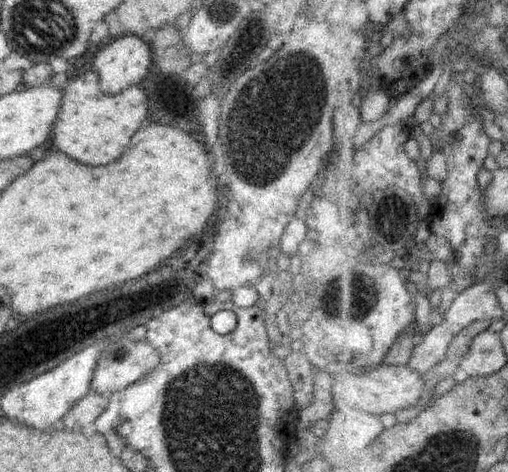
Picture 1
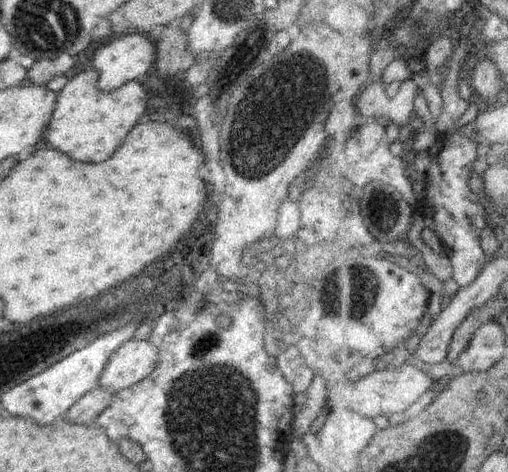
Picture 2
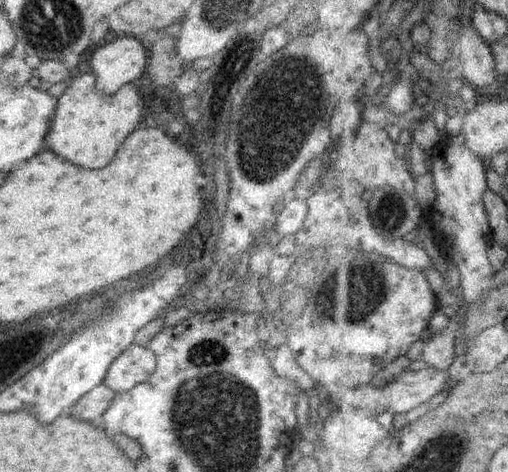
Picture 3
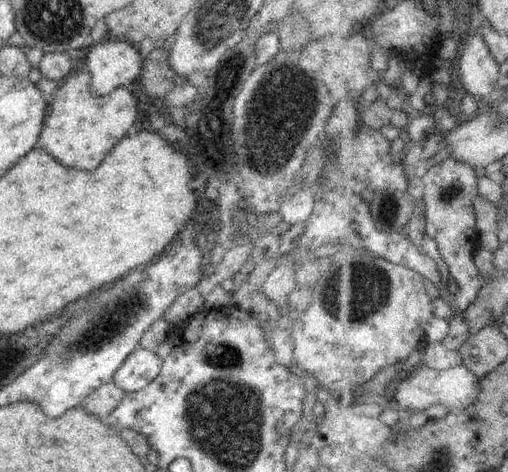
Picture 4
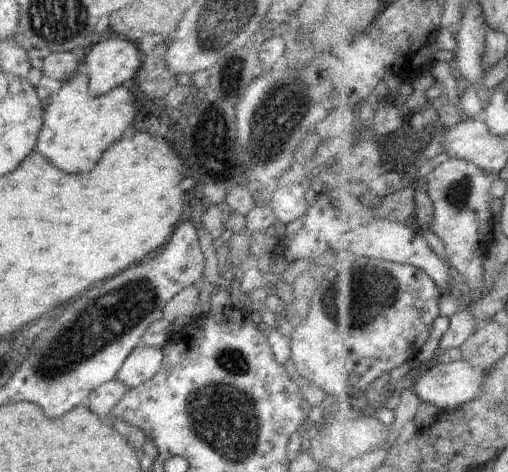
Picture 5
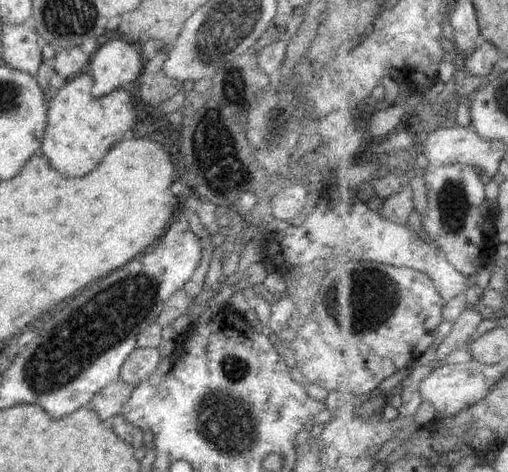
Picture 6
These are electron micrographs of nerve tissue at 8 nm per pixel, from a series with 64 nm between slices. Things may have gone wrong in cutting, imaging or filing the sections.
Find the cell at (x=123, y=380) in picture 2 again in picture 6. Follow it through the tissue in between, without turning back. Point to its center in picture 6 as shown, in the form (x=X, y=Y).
(x=142, y=363)

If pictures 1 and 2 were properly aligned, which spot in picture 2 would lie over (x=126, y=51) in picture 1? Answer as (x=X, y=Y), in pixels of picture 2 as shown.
(x=133, y=47)

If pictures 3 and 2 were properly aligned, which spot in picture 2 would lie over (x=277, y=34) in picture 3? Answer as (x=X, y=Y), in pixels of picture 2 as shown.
(x=283, y=39)

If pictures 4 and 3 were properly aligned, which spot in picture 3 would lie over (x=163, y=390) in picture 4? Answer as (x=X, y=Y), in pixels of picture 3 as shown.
(x=158, y=389)

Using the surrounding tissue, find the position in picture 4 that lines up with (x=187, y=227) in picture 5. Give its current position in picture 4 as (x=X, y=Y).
(x=187, y=229)

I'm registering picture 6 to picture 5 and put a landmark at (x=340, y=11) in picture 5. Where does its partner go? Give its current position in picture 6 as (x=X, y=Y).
(x=341, y=11)

